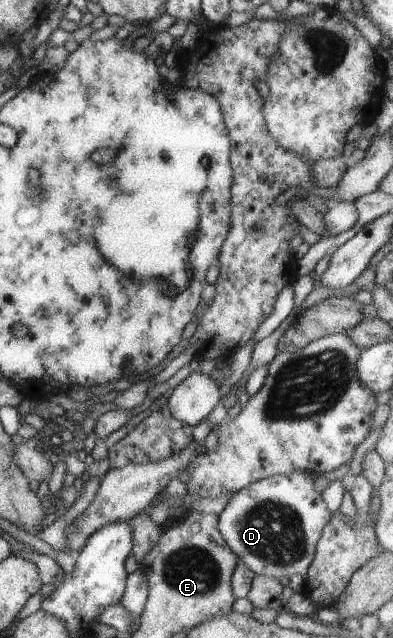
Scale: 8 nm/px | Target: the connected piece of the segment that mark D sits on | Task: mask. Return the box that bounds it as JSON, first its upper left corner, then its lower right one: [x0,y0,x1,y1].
[218,470,332,578]

